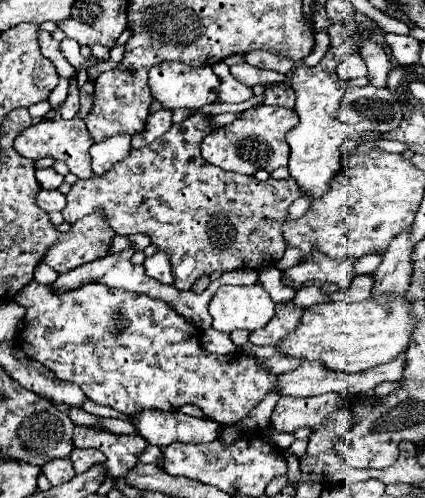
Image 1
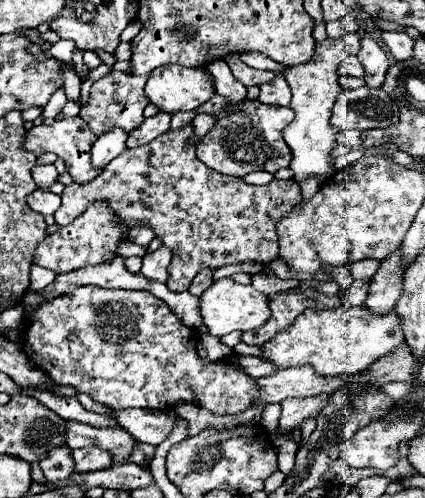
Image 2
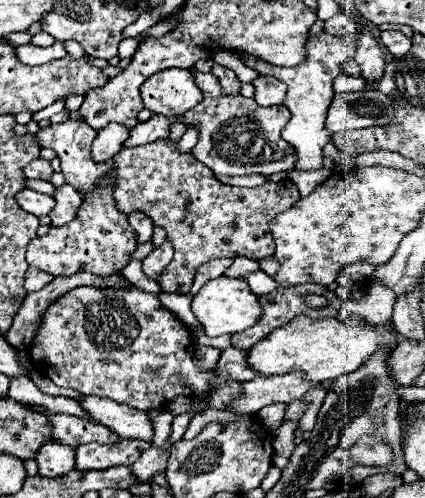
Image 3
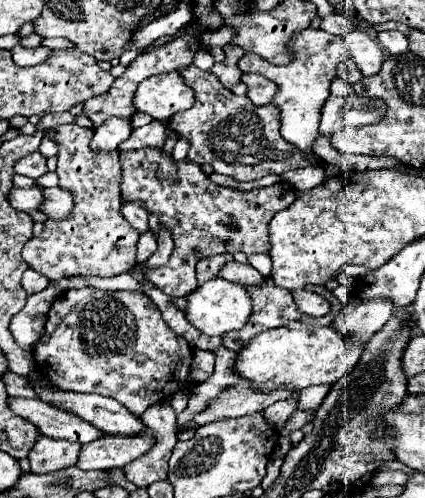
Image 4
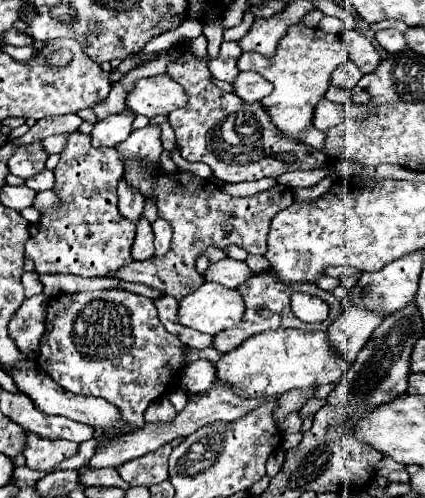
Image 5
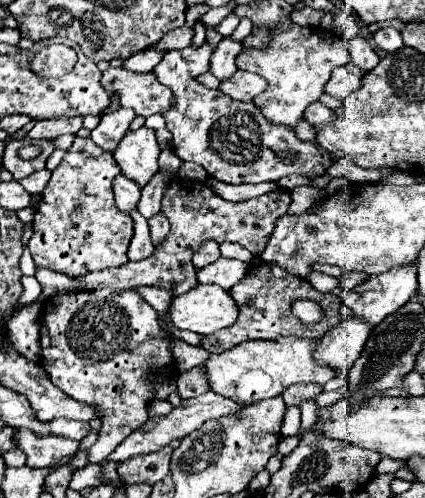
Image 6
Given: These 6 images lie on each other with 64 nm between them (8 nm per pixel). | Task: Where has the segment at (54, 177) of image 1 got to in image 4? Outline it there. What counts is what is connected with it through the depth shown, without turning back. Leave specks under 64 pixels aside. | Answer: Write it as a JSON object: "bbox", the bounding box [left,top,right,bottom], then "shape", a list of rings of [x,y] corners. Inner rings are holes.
{"bbox":[14,152,48,180],"shape":[[[34,152],[32,156],[26,156],[24,160],[18,160],[14,170],[22,176],[28,176],[28,178],[36,180],[36,178],[40,178],[48,172],[48,166],[46,166],[46,158],[40,152]]]}

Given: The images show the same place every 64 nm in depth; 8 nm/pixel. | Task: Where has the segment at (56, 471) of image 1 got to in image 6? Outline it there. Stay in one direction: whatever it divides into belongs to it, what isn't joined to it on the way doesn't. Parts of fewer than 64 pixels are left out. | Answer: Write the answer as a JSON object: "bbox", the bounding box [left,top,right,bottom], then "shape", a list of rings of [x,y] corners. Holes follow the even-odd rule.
{"bbox":[16,428,78,468],"shape":[[[18,428],[16,442],[18,442],[18,448],[26,454],[26,458],[28,458],[26,466],[30,466],[30,468],[50,468],[58,460],[62,460],[66,456],[74,456],[78,450],[76,440],[56,438],[56,436],[40,438],[34,432],[28,432],[22,428]]]}

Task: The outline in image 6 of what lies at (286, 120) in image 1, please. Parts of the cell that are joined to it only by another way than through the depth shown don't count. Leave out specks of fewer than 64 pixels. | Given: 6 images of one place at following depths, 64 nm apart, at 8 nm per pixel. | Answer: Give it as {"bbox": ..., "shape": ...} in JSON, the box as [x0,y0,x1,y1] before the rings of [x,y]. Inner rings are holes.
{"bbox":[154,38,332,184],"shape":[[[224,38],[214,54],[208,42],[202,48],[188,46],[184,50],[170,50],[154,68],[158,80],[176,92],[176,104],[164,114],[166,126],[174,136],[172,146],[176,156],[180,160],[202,164],[212,178],[226,184],[258,184],[266,180],[276,182],[288,174],[322,176],[332,164],[332,156],[328,156],[324,148],[312,142],[298,142],[294,130],[270,124],[256,104],[234,100],[224,92],[212,90],[196,80],[200,74],[208,72],[208,64],[210,72],[218,80],[228,80],[232,72],[238,70],[236,56],[240,50],[240,42]]]}

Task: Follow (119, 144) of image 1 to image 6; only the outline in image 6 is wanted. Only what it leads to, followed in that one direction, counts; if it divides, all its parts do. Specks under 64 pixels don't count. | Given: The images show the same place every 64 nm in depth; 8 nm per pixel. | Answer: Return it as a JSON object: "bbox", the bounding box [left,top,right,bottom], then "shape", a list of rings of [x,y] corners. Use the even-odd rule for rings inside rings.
{"bbox":[90,108,136,152],"shape":[[[120,108],[118,112],[104,114],[100,124],[92,130],[92,136],[90,136],[92,142],[96,146],[100,146],[102,150],[114,152],[118,142],[128,134],[134,118],[136,118],[136,114],[130,108]]]}

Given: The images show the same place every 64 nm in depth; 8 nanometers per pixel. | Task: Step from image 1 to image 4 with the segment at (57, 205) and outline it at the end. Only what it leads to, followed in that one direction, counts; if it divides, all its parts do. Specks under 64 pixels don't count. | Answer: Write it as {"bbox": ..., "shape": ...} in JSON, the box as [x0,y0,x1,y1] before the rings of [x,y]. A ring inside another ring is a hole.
{"bbox":[8,188,44,212],"shape":[[[14,188],[8,196],[10,204],[22,212],[40,212],[44,204],[44,194],[38,188]]]}

